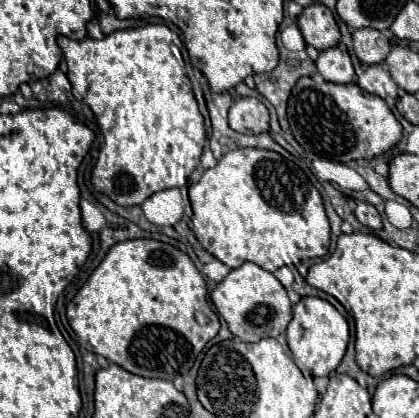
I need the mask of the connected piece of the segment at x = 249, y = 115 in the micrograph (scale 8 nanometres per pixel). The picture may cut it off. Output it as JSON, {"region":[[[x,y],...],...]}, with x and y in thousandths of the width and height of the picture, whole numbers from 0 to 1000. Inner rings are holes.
{"region":[[[570,232],[547,261],[547,299],[585,323],[623,323],[642,313],[642,266],[609,232]]]}

